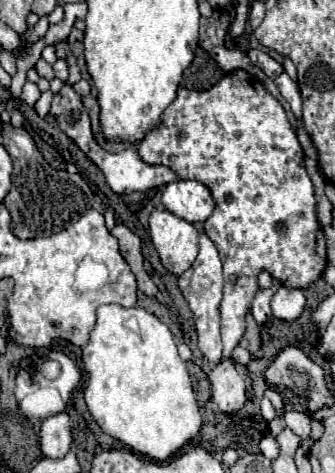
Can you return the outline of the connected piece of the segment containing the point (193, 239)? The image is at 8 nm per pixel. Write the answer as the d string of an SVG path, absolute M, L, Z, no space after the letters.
M152 211L150 215L150 241L160 255L162 265L182 275L198 255L198 231L192 223L172 215L170 211Z

